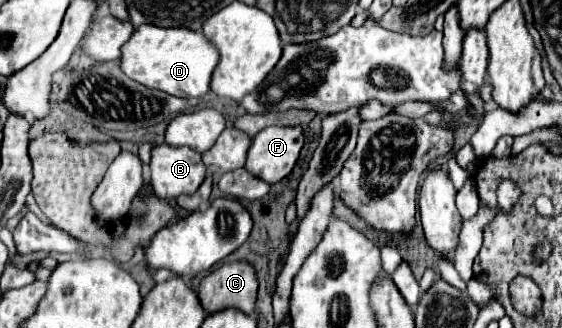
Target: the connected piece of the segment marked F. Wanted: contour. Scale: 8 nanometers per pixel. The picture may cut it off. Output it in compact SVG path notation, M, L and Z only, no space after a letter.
M265 127L253 137L245 167L269 185L279 183L295 167L303 141L301 127Z

